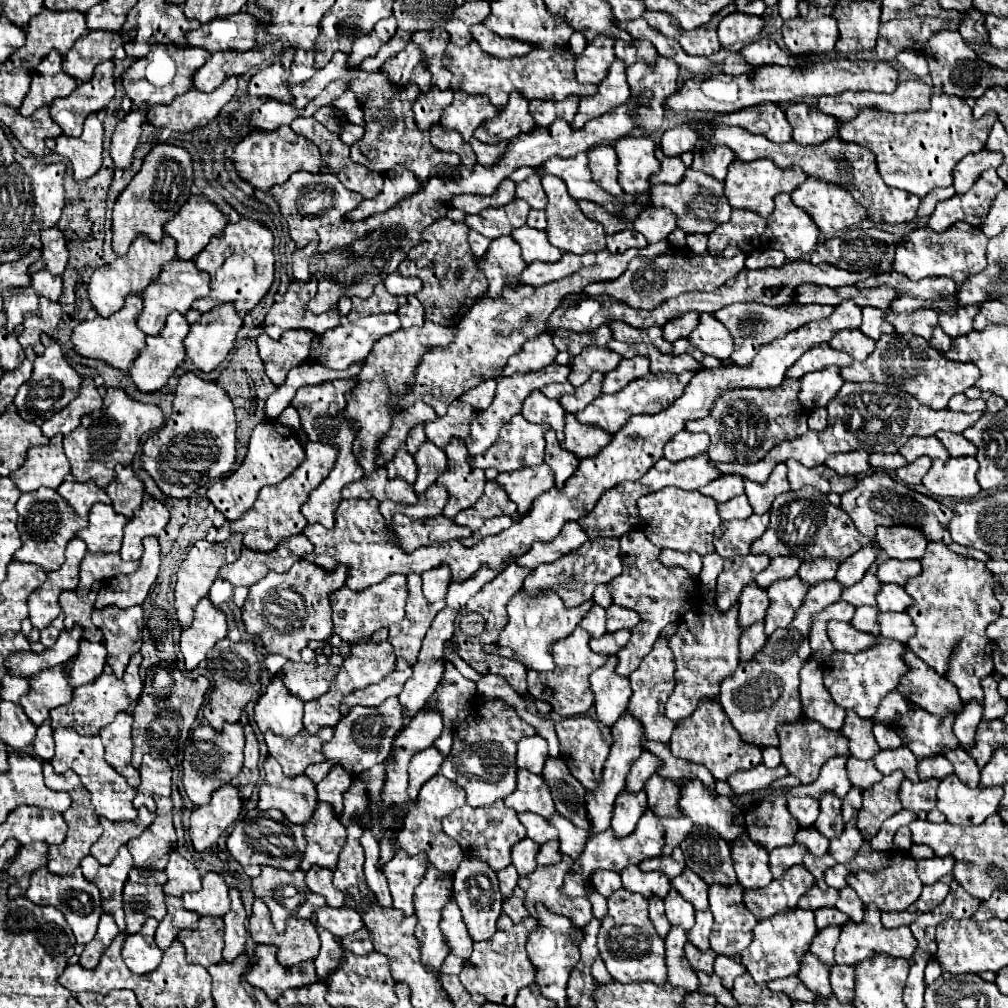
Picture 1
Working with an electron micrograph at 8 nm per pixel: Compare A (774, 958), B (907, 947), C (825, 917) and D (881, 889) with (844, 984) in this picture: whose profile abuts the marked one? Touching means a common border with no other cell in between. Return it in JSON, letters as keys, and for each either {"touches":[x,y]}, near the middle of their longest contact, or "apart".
{"A":"apart","B":{"touches":[845,964]},"C":"apart","D":"apart"}

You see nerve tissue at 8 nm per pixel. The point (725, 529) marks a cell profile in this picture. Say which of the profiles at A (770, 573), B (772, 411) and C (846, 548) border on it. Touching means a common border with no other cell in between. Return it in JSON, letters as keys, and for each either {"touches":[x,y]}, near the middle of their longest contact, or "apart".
{"A":"apart","B":"apart","C":{"touches":[762,534]}}

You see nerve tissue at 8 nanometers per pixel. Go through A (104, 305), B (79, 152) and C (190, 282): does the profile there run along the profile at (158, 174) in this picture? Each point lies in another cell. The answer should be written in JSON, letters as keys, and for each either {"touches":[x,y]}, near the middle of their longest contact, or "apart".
{"A":{"touches":[136,237]},"B":"apart","C":"apart"}

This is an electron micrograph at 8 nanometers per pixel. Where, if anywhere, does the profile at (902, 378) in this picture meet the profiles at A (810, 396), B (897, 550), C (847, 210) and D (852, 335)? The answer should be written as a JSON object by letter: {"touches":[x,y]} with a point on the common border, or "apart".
{"A":{"touches":[841,375]},"B":"apart","C":"apart","D":{"touches":[868,356]}}

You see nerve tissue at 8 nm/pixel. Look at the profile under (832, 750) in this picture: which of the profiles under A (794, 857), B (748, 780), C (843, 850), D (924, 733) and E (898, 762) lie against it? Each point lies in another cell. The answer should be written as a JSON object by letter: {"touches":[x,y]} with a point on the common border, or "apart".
{"A":"apart","B":{"touches":[786,767]},"C":"apart","D":"apart","E":"apart"}

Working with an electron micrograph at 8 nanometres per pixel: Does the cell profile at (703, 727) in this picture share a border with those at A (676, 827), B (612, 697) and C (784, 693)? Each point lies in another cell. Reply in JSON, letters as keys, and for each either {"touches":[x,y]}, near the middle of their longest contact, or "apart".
{"A":"apart","B":"apart","C":{"touches":[735,728]}}

